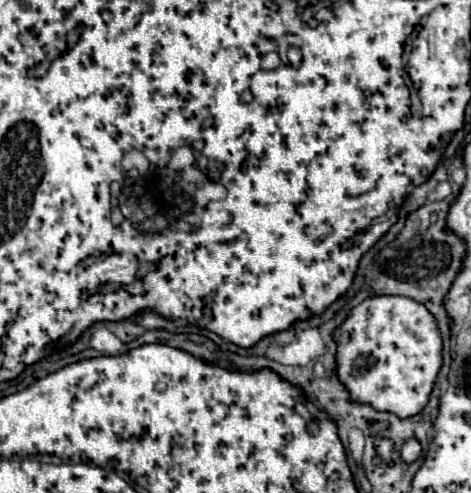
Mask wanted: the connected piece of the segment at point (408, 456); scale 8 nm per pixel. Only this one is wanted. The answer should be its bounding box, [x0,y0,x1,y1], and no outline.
[400,438,421,462]

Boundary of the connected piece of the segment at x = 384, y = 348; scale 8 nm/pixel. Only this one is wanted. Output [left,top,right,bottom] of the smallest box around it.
[335,296,443,418]

